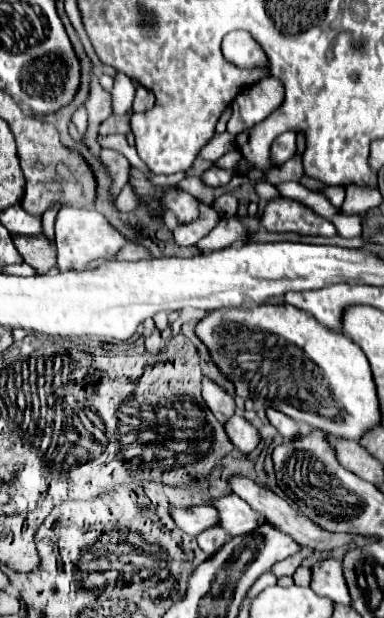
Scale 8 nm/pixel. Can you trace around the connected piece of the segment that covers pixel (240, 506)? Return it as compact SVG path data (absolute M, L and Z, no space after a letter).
M237 495L221 497L213 501L213 505L221 513L221 527L233 537L255 533L261 525L261 513L257 513L247 501Z

